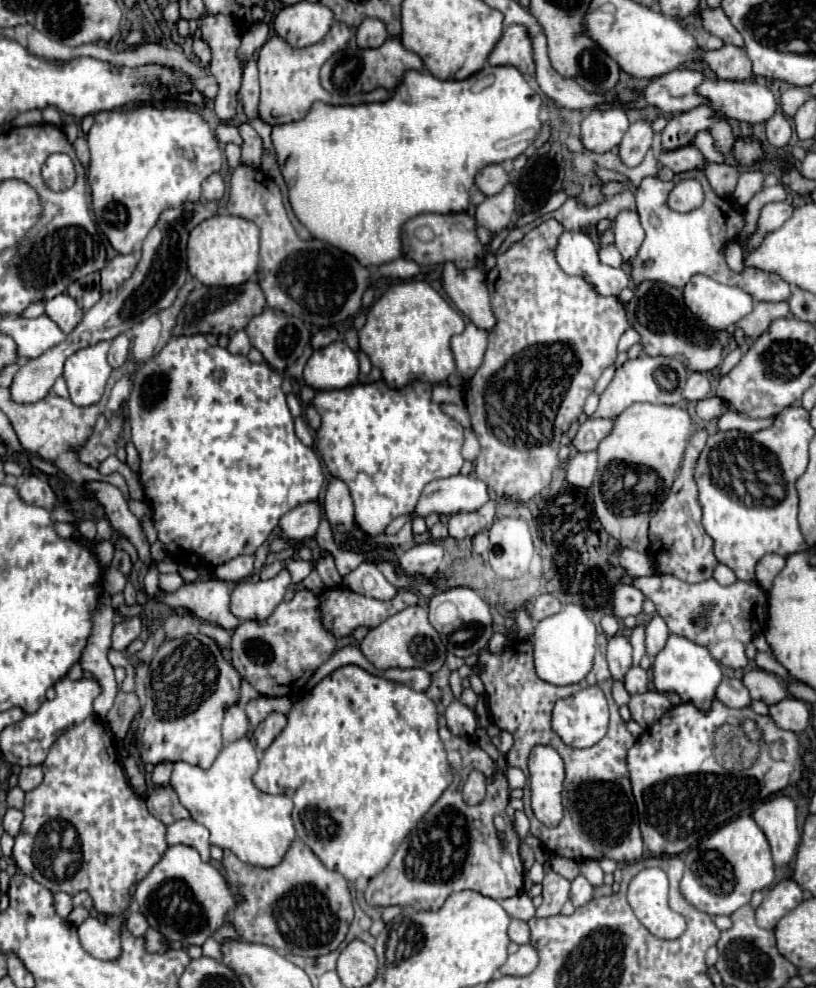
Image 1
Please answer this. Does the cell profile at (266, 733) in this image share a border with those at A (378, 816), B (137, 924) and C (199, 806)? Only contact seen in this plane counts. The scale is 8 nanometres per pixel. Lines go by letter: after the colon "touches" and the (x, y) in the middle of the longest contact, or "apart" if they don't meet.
A: touches (278, 734)
B: apart
C: touches (254, 743)

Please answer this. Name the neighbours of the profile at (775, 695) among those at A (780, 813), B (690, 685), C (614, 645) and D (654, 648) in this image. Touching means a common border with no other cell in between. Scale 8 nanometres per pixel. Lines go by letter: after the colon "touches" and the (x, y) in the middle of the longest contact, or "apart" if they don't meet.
A: apart
B: apart
C: apart
D: apart

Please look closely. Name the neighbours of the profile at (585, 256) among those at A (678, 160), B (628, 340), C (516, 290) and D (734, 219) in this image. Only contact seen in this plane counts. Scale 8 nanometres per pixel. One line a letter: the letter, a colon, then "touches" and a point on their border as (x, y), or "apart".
A: apart
B: apart
C: touches (577, 275)
D: touches (629, 276)

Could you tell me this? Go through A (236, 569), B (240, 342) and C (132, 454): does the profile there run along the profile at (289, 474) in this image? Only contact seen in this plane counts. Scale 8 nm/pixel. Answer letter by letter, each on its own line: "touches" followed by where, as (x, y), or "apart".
A: touches (232, 558)
B: touches (235, 353)
C: touches (137, 452)

